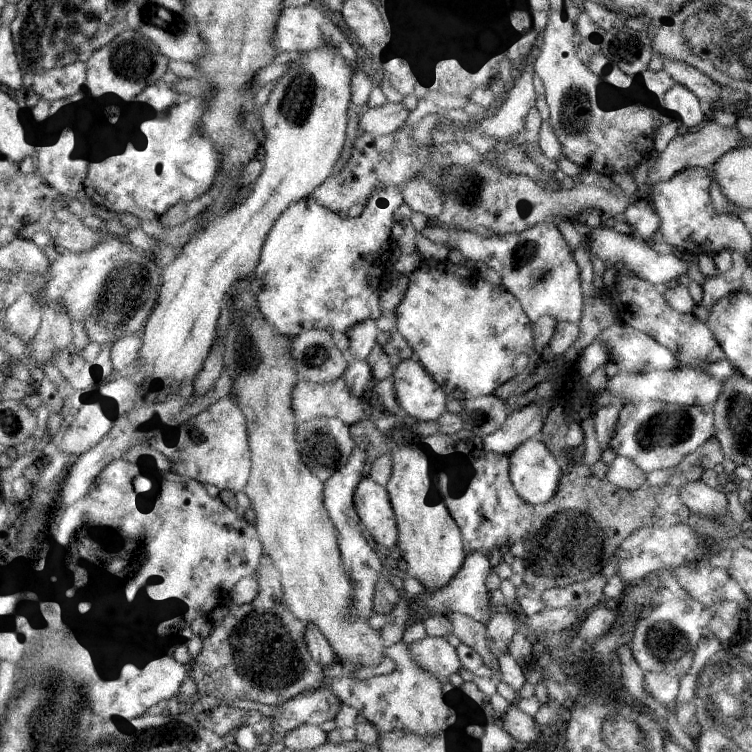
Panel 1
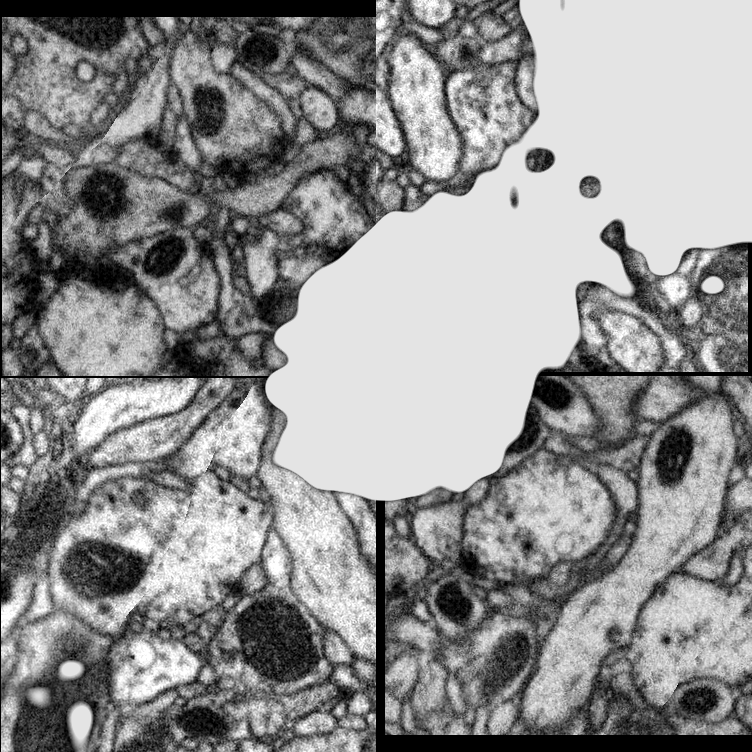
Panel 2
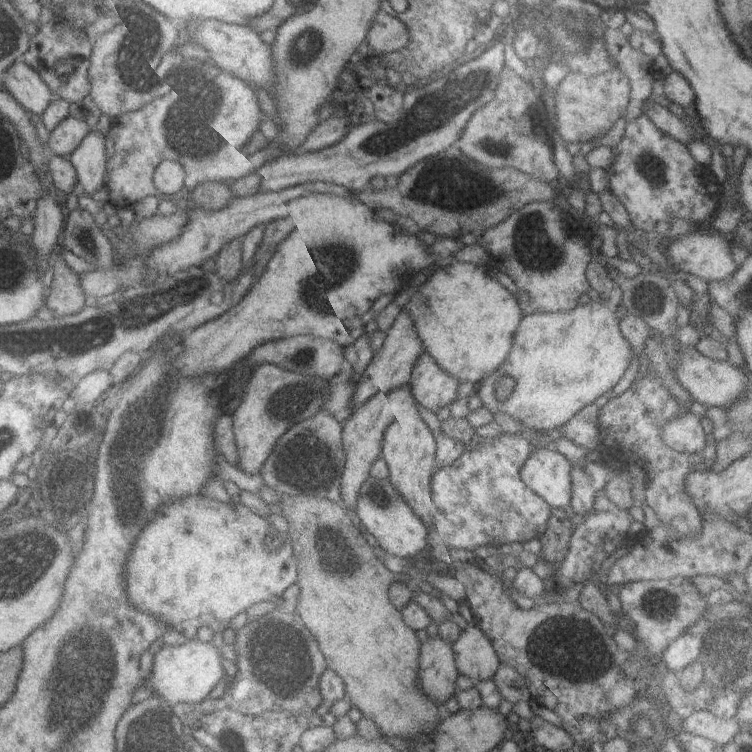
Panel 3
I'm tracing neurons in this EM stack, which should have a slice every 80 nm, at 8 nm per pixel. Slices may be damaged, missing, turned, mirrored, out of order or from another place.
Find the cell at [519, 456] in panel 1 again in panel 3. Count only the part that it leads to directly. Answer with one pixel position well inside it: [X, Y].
[549, 475]

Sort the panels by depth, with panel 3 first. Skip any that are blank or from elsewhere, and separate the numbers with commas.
3, 2, 1

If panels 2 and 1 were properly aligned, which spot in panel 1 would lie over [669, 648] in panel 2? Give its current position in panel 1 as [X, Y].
[293, 278]

